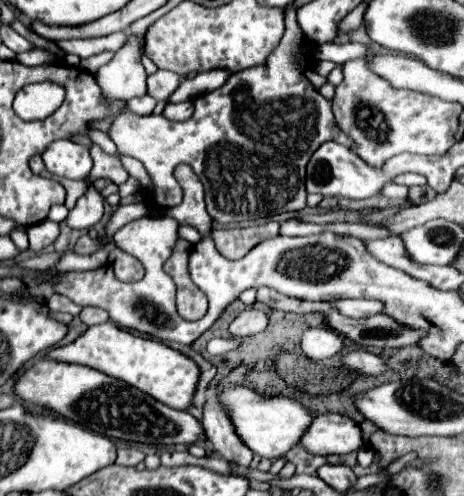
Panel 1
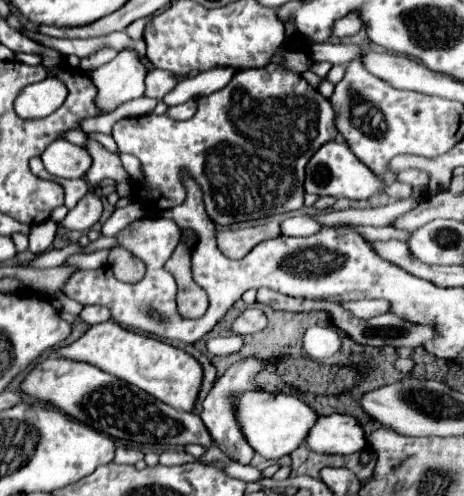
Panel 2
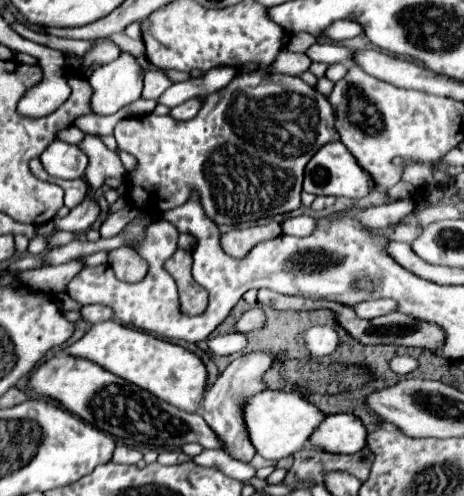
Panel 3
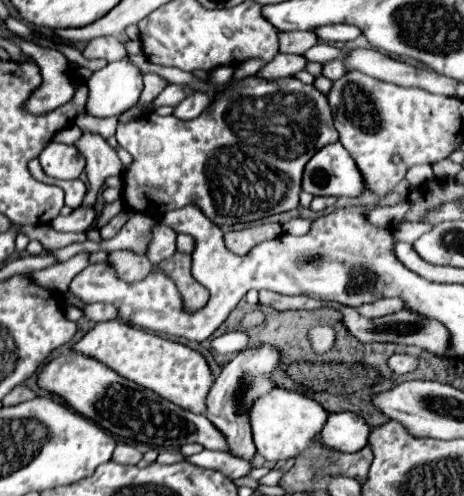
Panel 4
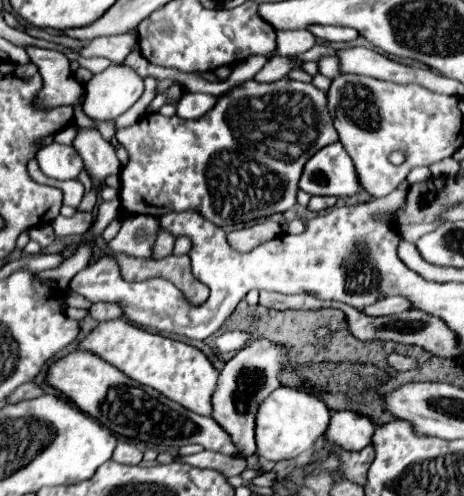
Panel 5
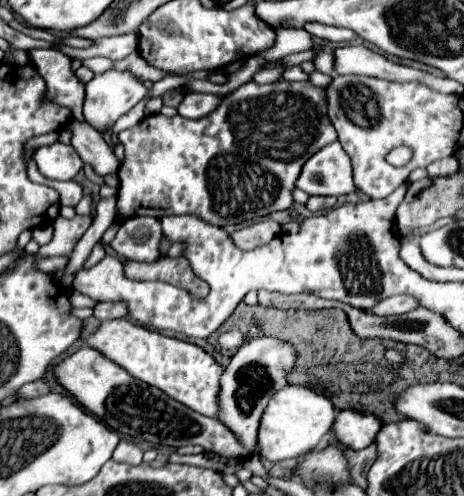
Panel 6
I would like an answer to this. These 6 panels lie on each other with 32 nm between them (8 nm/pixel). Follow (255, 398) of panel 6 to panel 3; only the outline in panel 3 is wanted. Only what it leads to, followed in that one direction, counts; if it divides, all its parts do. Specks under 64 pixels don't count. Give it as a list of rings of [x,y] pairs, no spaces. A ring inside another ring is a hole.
[[[250,352],[244,354],[240,358],[236,358],[214,382],[214,386],[206,392],[204,398],[204,410],[202,416],[208,420],[210,428],[214,428],[220,434],[220,440],[224,440],[224,450],[232,456],[238,458],[242,462],[250,462],[252,456],[256,454],[248,430],[246,430],[246,422],[244,422],[244,404],[250,396],[256,396],[264,390],[268,390],[268,384],[262,380],[264,372],[270,370],[270,366],[274,364],[274,356],[270,352]]]

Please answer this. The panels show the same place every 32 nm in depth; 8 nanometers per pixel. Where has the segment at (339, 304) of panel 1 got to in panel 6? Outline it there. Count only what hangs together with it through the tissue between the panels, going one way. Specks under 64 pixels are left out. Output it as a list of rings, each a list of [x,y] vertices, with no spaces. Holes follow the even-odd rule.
[[[400,294],[400,296],[390,296],[388,300],[382,300],[370,312],[376,312],[378,316],[386,316],[386,314],[406,314],[416,308],[420,308],[420,302],[414,296]]]

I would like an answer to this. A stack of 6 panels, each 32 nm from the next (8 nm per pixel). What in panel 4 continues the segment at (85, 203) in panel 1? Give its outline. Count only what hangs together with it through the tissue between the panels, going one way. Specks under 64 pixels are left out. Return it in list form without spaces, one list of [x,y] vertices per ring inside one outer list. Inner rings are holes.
[[[76,208],[70,216],[58,216],[56,220],[52,220],[52,228],[56,232],[86,232],[94,226],[96,220],[96,212],[94,208]]]

